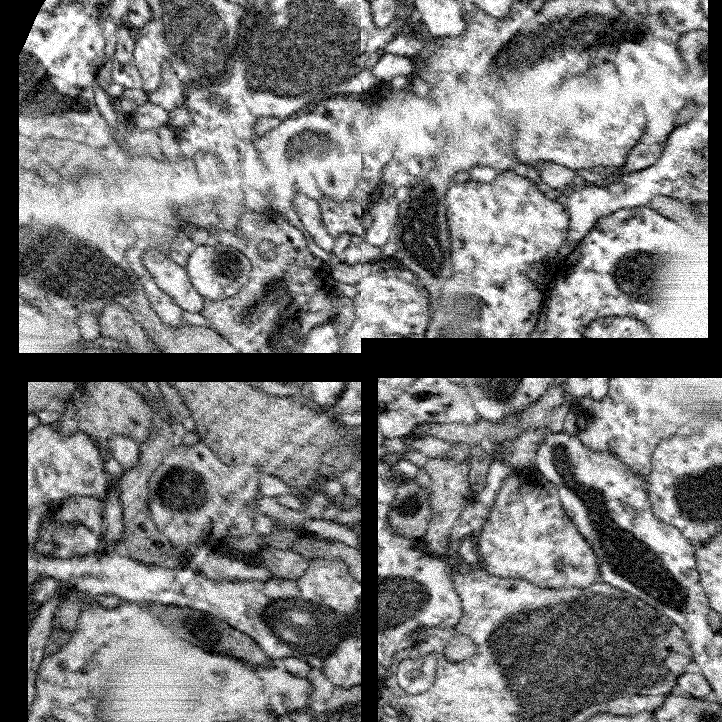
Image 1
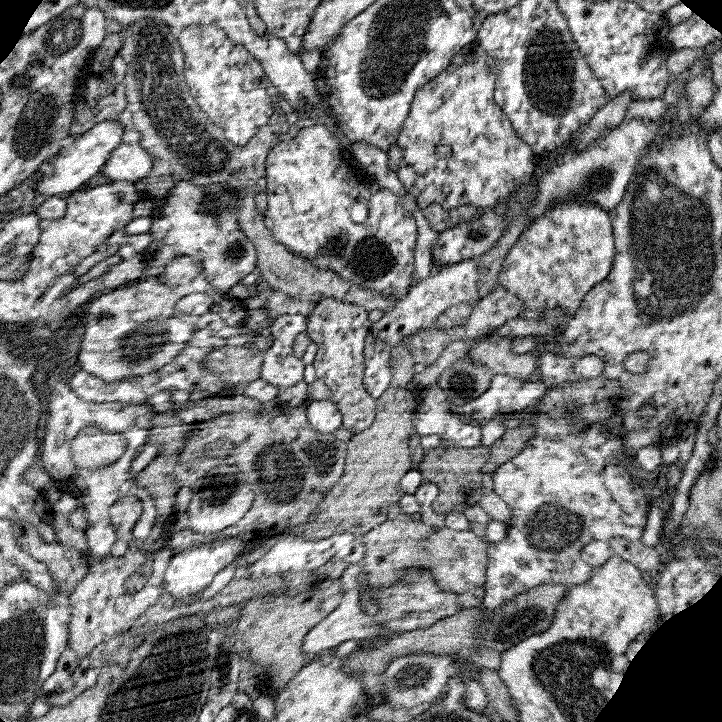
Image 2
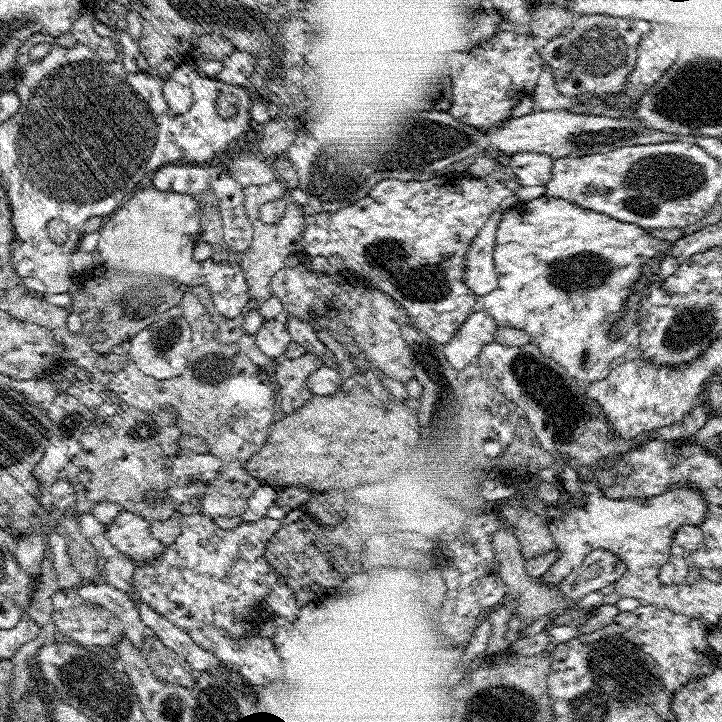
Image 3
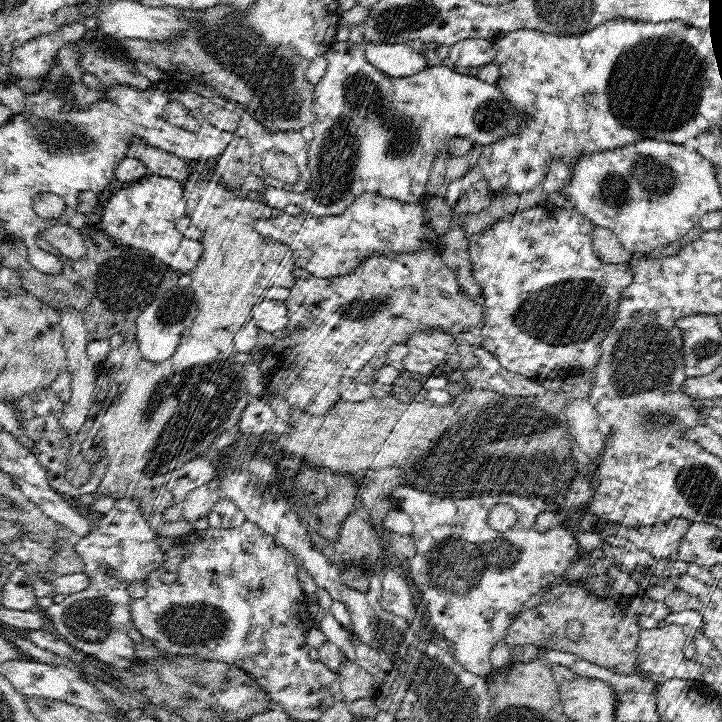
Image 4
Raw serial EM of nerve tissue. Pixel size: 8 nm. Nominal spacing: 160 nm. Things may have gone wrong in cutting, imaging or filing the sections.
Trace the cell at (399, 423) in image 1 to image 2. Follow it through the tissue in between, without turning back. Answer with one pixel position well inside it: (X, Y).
(421, 307)

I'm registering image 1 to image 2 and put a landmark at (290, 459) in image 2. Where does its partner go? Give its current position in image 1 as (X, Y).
(266, 312)

